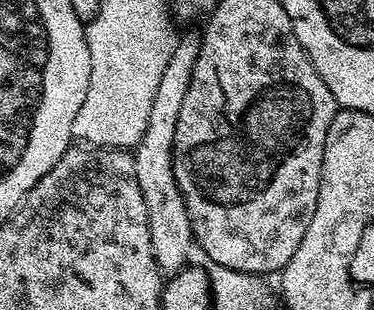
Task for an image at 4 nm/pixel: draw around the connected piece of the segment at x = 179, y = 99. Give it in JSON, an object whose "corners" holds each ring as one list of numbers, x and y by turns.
{"corners":[[197,29,179,37,172,57,164,68,164,76,160,76,156,100,152,100,152,112,148,116,148,128,144,128,144,136,133,151,136,180,140,180,140,192,144,192,144,204,148,207,148,232,152,232,152,252,156,256,158,269,166,276,177,274,187,265,194,242,186,201,176,184,174,141,176,120,180,120,180,108,184,105,188,84,192,84,192,68,196,68,196,56,200,56,201,47,202,36]]}

